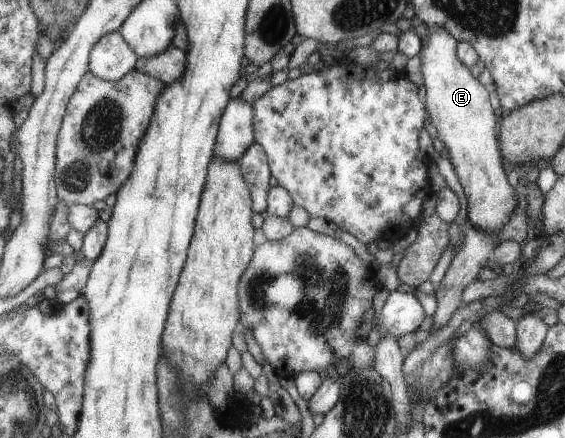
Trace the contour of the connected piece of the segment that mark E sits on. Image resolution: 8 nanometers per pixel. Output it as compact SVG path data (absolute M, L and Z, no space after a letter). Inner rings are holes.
M425 25L427 39L421 41L420 60L425 108L437 138L449 152L449 162L467 200L466 220L487 233L499 231L511 217L517 199L507 183L500 149L497 149L497 123L489 105L487 89L469 73L456 57L457 41L445 27Z

